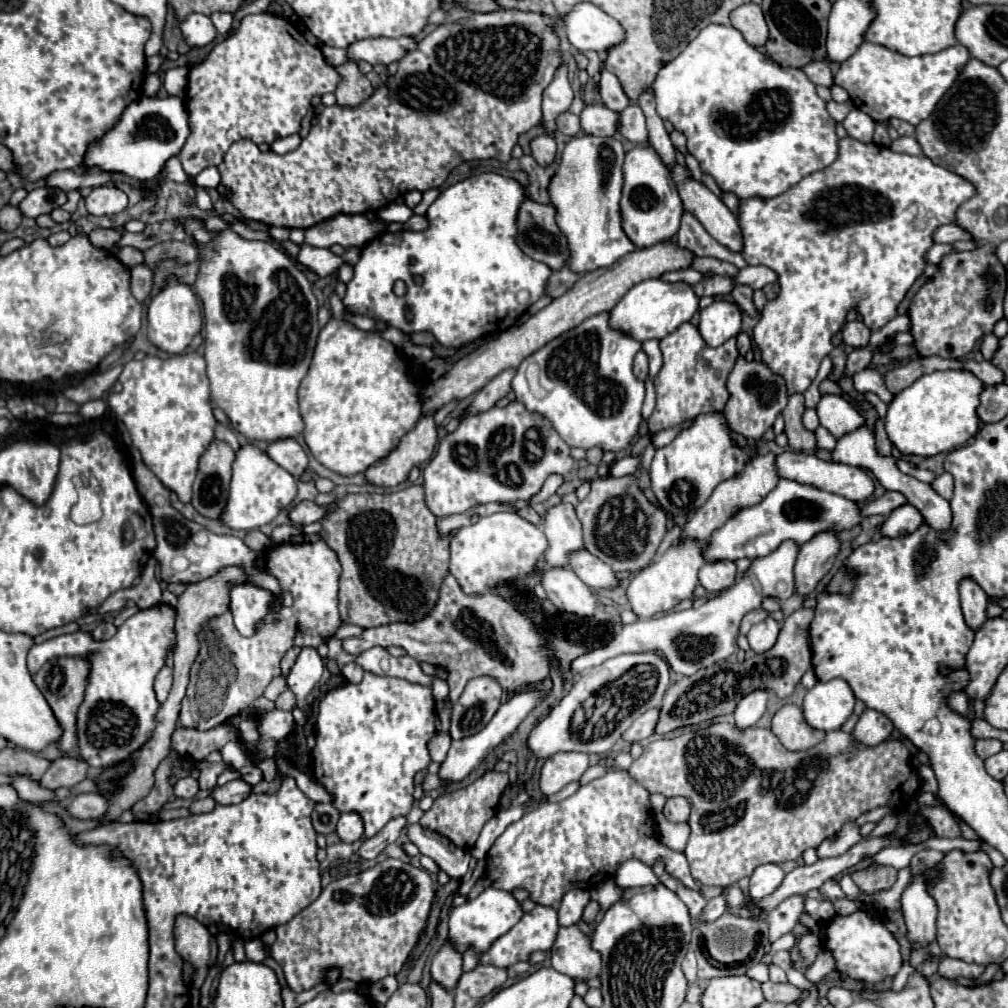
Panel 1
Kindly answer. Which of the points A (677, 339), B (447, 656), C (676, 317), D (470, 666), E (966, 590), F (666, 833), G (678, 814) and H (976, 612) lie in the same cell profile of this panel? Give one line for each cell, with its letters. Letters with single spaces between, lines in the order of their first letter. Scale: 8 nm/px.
A
B D
C
E H
F
G

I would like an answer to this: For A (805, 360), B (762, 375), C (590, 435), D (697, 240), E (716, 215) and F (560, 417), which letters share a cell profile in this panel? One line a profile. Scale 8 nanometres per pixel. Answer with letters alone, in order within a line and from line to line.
A
B
C F
D
E

